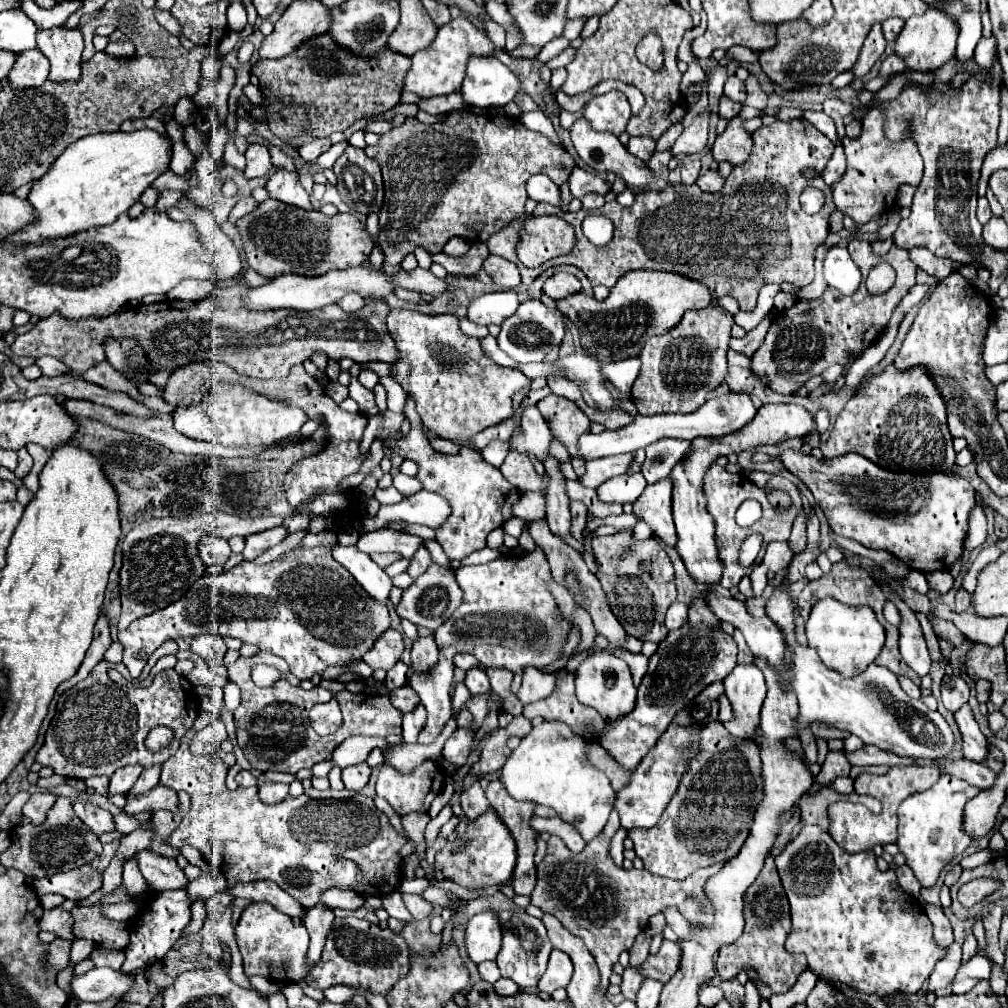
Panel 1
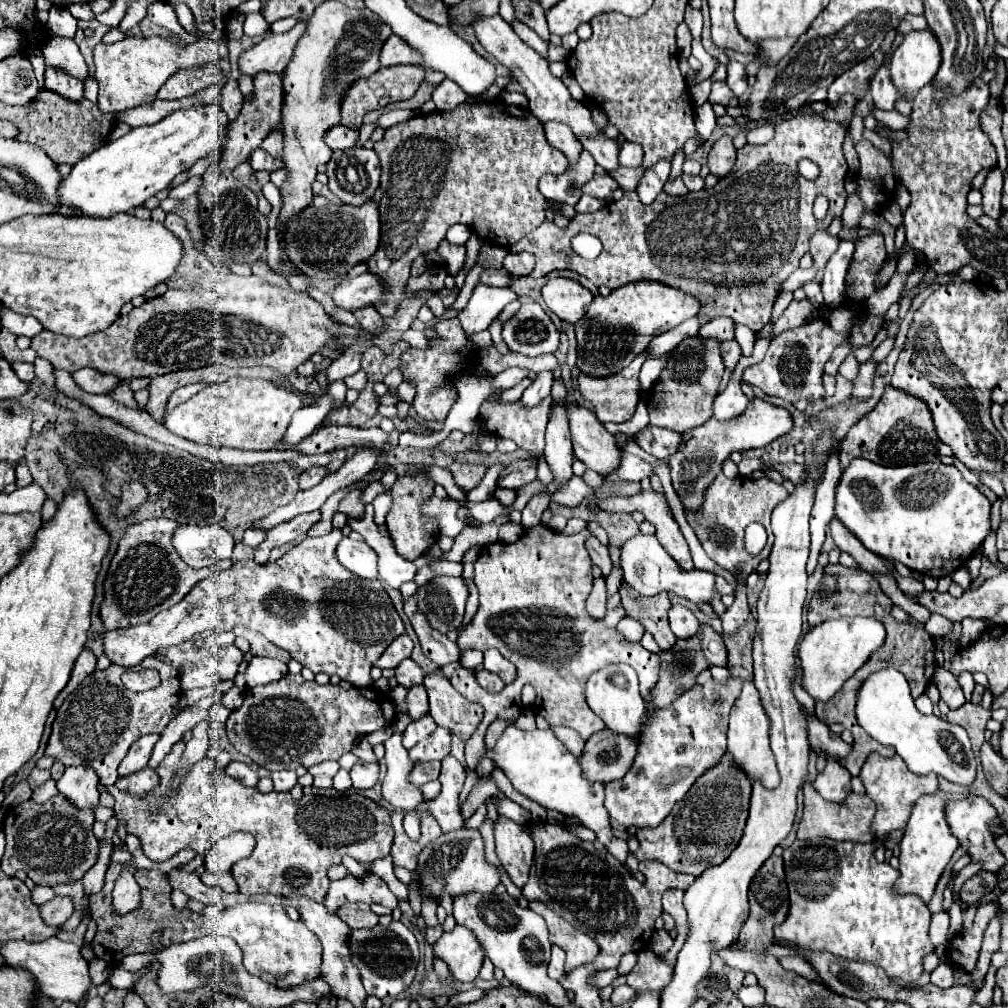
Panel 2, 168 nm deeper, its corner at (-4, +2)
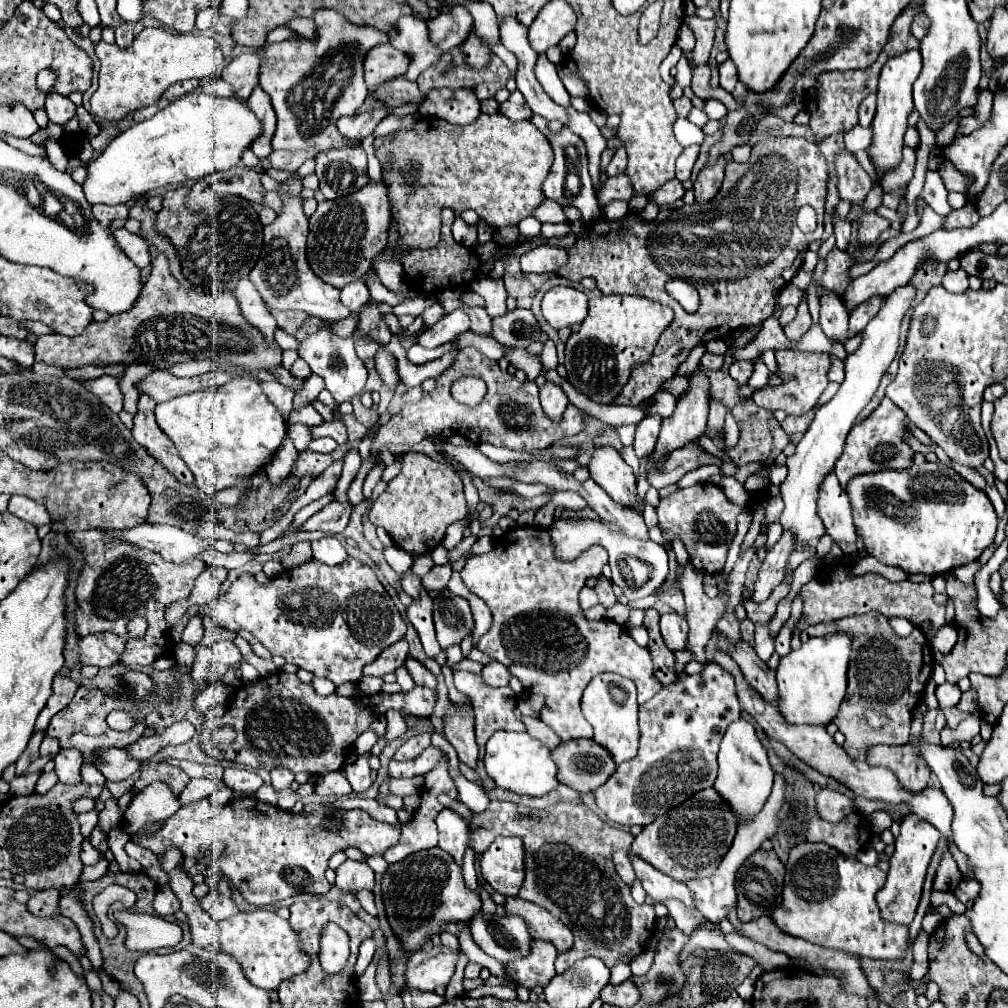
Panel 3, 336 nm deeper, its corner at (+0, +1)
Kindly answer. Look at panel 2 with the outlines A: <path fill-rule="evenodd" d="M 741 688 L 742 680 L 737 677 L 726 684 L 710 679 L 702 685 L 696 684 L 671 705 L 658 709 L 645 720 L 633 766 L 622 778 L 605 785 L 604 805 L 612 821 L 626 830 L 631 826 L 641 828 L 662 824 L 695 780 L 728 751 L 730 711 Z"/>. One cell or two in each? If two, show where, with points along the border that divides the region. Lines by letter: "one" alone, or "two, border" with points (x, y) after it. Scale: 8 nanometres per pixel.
A: one

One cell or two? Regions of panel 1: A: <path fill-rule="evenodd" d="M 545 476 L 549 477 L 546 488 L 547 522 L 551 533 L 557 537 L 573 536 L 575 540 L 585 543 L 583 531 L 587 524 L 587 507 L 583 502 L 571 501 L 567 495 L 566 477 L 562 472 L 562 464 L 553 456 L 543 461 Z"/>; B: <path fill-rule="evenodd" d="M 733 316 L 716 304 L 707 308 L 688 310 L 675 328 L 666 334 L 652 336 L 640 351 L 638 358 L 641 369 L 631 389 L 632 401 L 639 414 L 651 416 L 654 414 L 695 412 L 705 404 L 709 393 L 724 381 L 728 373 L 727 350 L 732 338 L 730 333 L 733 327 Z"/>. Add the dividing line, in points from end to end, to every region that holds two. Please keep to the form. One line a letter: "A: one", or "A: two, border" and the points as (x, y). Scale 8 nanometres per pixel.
A: two, border (571, 501), (569, 503), (571, 516), (570, 534)
B: one

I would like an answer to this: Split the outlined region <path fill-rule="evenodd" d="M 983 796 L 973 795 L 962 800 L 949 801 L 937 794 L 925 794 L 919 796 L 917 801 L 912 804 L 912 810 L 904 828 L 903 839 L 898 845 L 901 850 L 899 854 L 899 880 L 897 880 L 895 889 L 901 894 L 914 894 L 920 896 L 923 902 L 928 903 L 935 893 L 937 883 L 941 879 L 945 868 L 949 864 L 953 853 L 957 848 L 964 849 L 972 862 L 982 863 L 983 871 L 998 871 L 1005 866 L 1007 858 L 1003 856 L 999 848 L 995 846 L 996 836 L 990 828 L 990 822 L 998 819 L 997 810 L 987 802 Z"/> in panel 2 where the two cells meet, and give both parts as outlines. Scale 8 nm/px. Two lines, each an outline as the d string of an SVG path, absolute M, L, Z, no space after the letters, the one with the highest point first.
M925 794L919 796L917 801L912 804L912 810L907 822L906 828L904 828L903 839L898 845L901 850L899 854L899 880L897 880L895 889L901 894L914 894L920 896L923 902L928 903L935 893L937 883L941 879L941 875L944 873L945 868L949 864L953 853L957 848L960 848L959 841L953 836L951 827L947 823L946 819L946 807L949 800L937 796L937 794Z
M973 795L962 800L950 801L946 807L947 823L951 827L951 832L962 849L964 849L972 862L982 863L983 871L998 871L1005 866L1007 858L1003 856L999 848L995 846L996 836L990 828L990 822L998 819L997 810L987 802L983 796Z

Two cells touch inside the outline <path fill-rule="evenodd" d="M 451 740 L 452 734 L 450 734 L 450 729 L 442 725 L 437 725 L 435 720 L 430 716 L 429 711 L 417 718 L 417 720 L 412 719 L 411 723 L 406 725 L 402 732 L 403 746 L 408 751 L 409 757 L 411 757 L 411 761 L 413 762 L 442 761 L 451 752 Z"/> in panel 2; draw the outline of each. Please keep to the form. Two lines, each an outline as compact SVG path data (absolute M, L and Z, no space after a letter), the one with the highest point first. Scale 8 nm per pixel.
M429 711L417 718L417 720L412 719L411 723L406 725L402 732L402 743L404 748L409 751L410 748L413 748L419 741L428 738L436 728L437 723L430 716Z
M437 725L437 728L428 738L424 738L418 744L415 744L413 748L410 748L408 751L409 757L411 757L413 762L442 761L451 752L451 740L452 734L450 734L450 729Z

